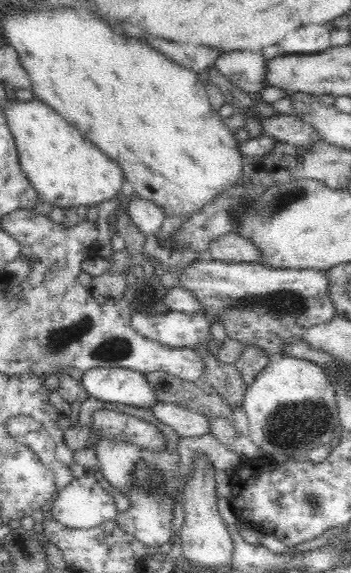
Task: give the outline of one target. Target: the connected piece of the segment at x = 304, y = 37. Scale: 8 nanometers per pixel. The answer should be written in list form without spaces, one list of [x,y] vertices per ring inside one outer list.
[[[305,24],[285,35],[279,42],[283,55],[309,55],[329,48],[330,31],[325,24]]]

